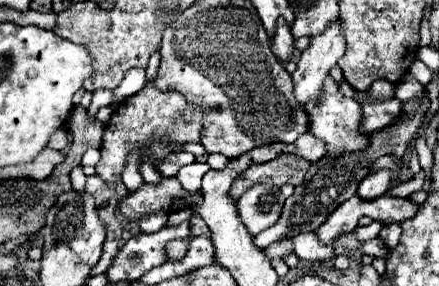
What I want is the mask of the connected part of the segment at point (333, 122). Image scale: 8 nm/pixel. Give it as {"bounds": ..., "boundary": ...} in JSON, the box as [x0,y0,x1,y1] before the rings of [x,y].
{"bounds":[305,77,367,157],"boundary":[[[327,77],[323,81],[323,91],[321,91],[319,99],[315,99],[315,103],[307,103],[305,109],[311,117],[309,133],[327,143],[327,155],[335,157],[343,151],[359,151],[361,147],[367,147],[367,135],[359,131],[361,107],[359,107],[357,101],[347,99],[347,97],[341,95],[341,91],[337,89],[337,83],[333,81],[333,77]]]}

